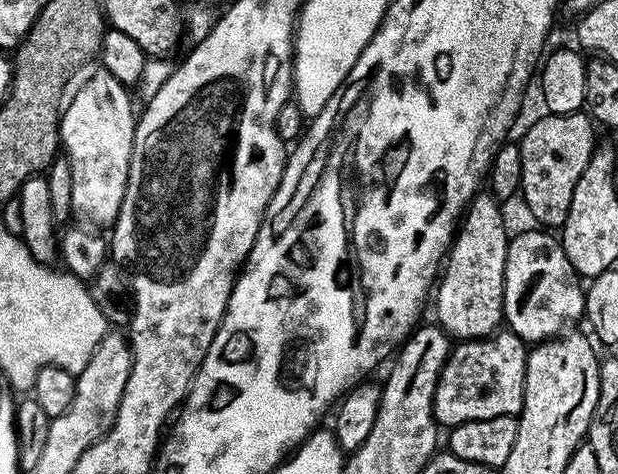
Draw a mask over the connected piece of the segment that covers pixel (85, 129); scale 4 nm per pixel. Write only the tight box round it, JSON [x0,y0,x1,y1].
[60,71,138,227]

